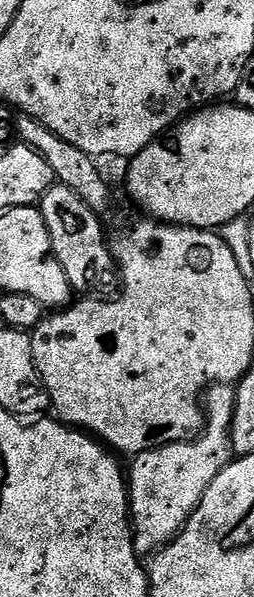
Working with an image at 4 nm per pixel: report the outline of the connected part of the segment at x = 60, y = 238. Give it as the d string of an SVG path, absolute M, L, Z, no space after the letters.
M56 185L43 194L41 200L43 220L49 229L51 251L55 259L65 269L65 277L76 292L88 287L91 293L115 293L121 287L121 271L115 262L115 256L108 246L108 236L103 236L103 222L73 189Z

